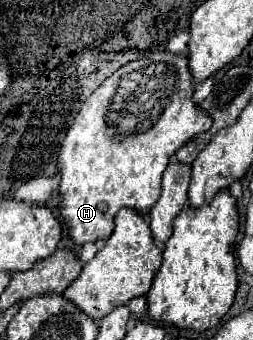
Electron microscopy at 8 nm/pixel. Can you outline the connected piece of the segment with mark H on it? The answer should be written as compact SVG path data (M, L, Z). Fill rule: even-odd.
M153 53L149 59L131 61L109 79L105 79L81 105L73 125L69 127L57 157L59 167L59 219L67 225L75 245L107 239L115 229L115 213L121 207L141 215L149 213L161 193L161 177L173 153L187 145L195 135L211 127L211 119L193 101L193 81L187 59L173 53Z

